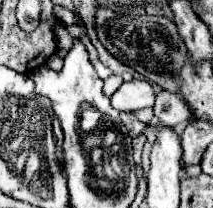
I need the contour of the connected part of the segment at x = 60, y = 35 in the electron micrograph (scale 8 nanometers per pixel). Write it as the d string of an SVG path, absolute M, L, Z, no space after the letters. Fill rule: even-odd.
M65 27L57 29L55 32L55 36L58 48L61 47L61 49L67 52L68 50L70 50L70 48L72 48L72 40L74 39L74 37L72 37L68 33Z

